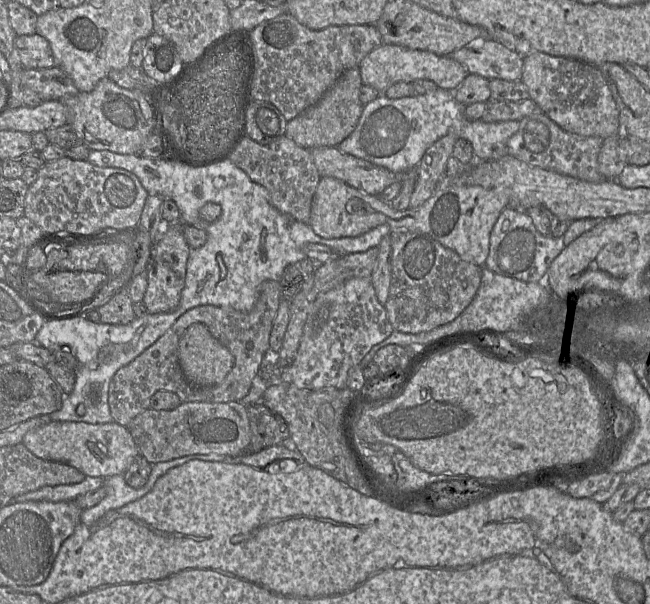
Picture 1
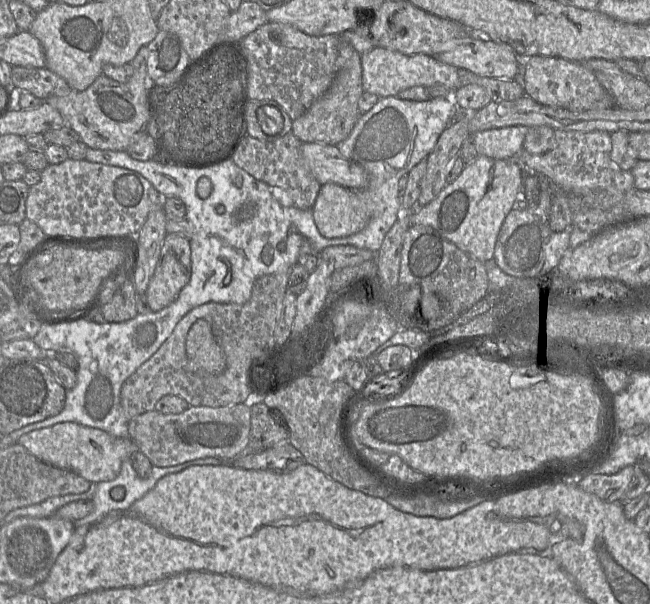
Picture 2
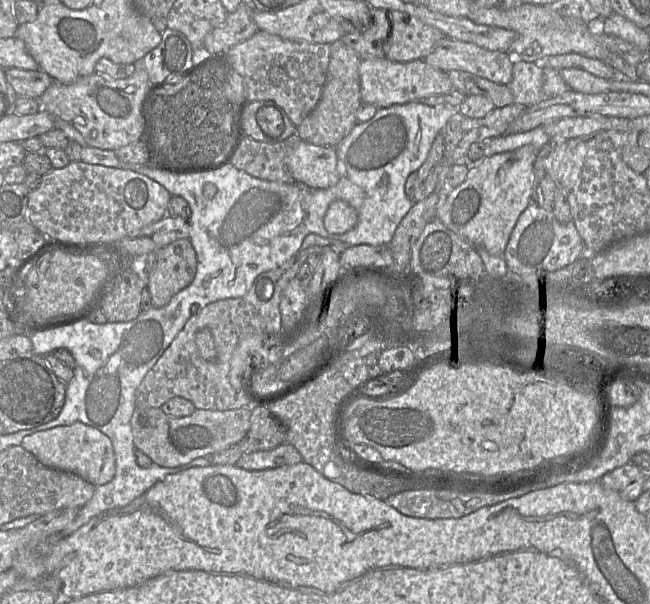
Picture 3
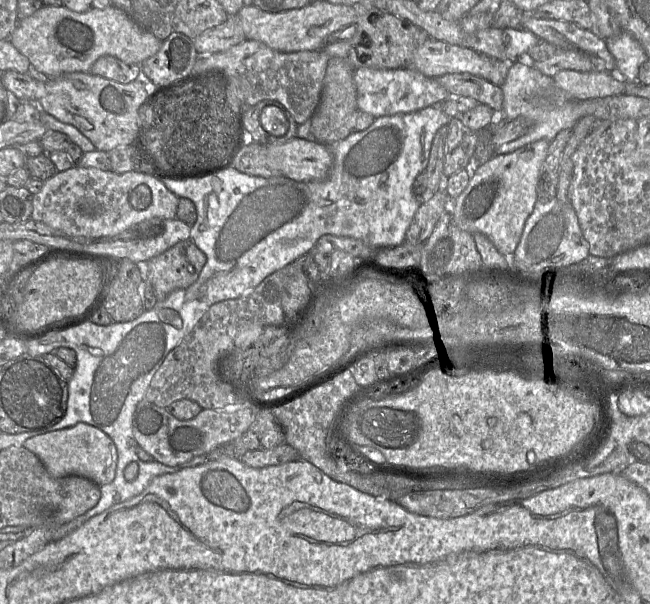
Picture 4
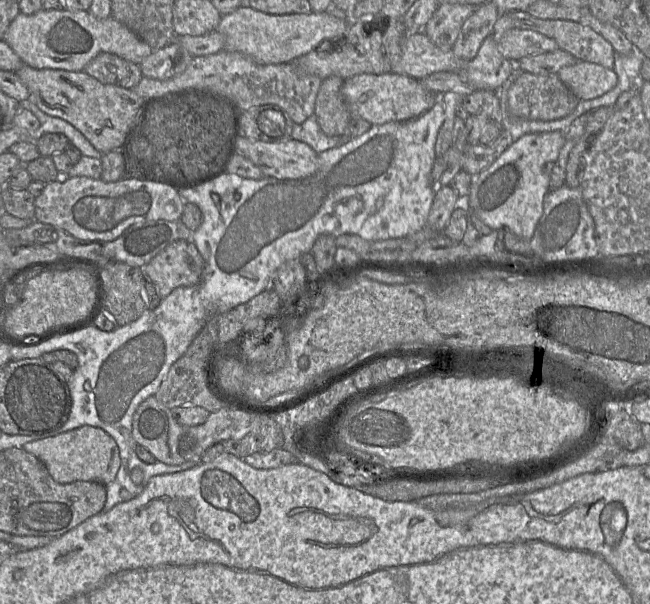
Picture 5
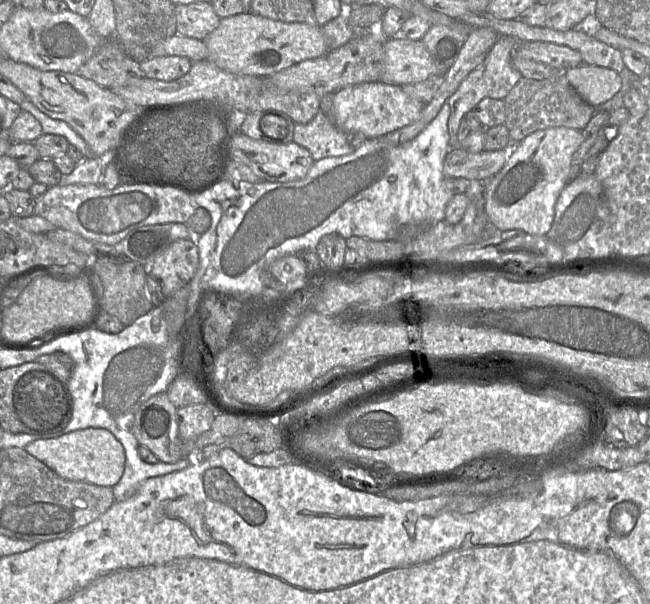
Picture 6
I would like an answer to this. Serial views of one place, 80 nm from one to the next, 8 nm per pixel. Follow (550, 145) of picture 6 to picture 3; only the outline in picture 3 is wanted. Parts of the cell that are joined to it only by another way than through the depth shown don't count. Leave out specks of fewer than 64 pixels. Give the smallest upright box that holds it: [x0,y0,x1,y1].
[435,144,538,256]

